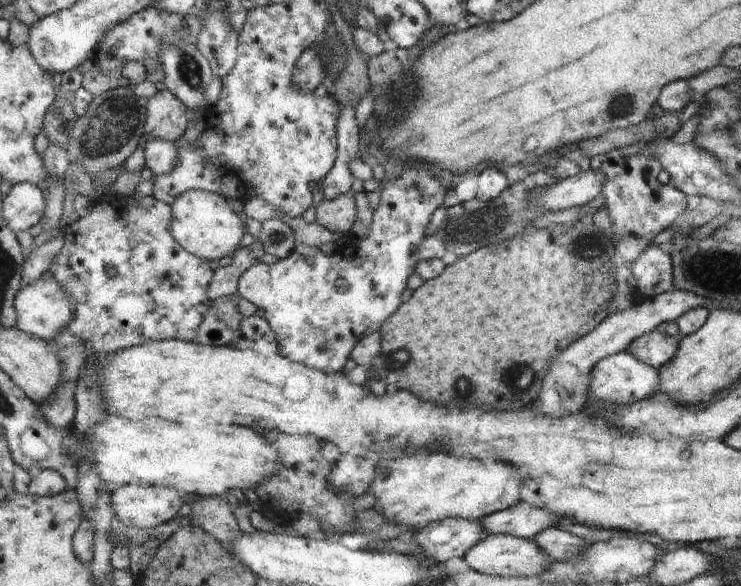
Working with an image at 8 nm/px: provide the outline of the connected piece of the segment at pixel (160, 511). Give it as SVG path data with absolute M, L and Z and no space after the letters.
M131 484L124 485L113 492L113 505L118 518L122 519L129 527L156 528L156 526L170 522L182 515L180 510L184 503L187 503L184 495L172 487Z

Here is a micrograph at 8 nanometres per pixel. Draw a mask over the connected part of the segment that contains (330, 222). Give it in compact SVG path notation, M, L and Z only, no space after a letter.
M353 191L339 196L334 200L324 199L317 207L316 222L326 227L330 232L344 236L356 220L356 206L354 206Z

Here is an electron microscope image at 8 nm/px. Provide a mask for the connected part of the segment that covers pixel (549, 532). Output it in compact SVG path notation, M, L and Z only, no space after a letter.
M553 525L541 533L536 533L532 540L552 561L565 561L588 546L582 538Z

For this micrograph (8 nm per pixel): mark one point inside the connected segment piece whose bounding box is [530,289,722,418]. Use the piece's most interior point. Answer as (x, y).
(565, 389)

